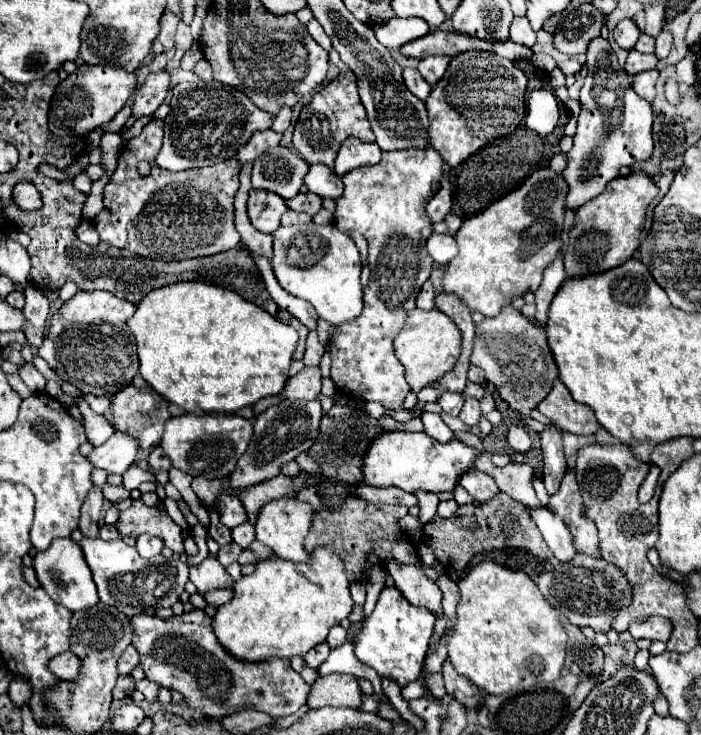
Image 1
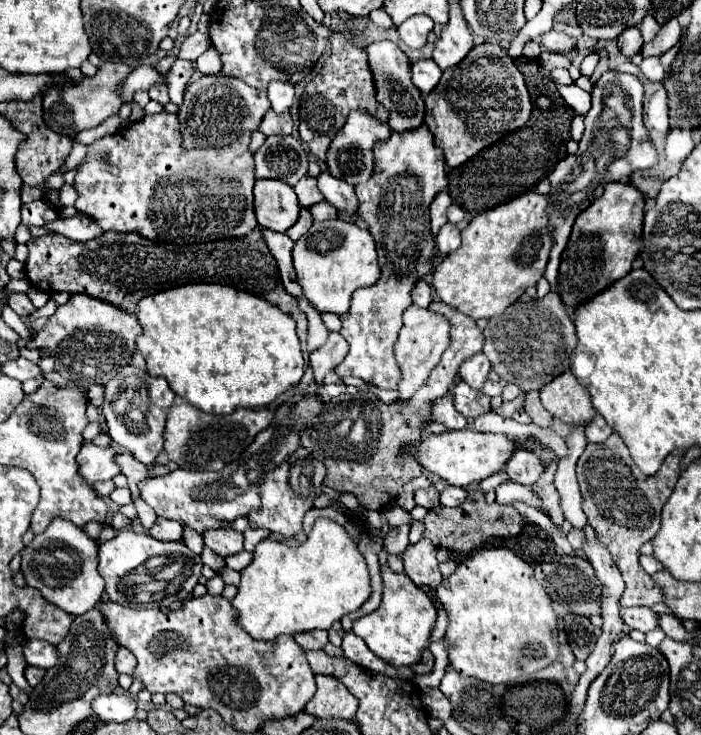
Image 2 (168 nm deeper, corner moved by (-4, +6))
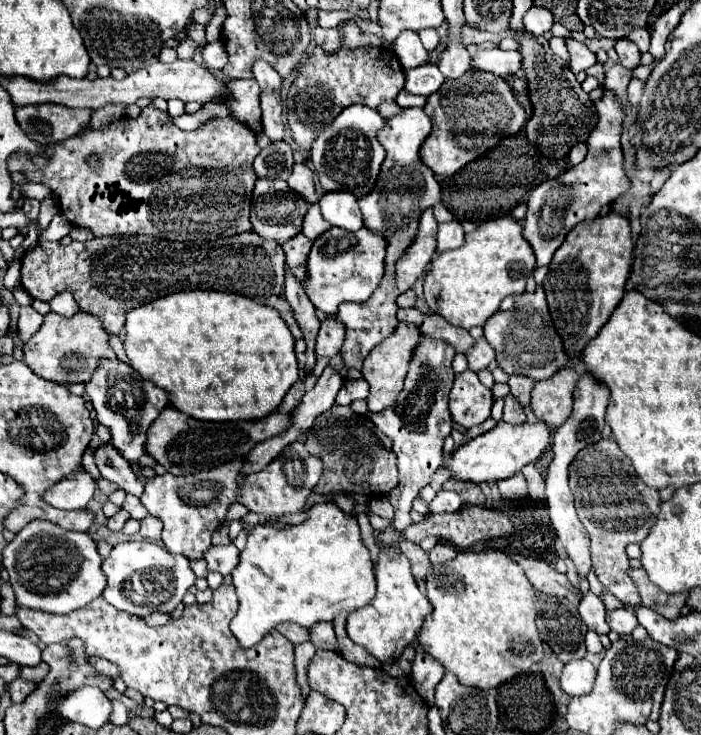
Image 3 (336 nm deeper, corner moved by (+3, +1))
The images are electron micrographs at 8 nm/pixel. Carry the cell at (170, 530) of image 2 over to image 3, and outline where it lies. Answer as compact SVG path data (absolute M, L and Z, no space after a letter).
M148 515L148 517L144 517L142 521L140 521L140 535L144 537L144 539L152 539L152 541L156 541L156 539L160 539L160 533L162 533L162 521L160 519L154 519L152 515Z

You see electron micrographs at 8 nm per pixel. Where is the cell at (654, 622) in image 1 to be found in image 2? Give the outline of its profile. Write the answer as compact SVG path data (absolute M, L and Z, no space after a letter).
M621 608L621 618L633 630L651 632L657 628L657 614L651 608Z

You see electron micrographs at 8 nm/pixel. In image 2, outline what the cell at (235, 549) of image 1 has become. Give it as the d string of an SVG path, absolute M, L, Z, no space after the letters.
M299 446L281 466L269 472L259 486L261 508L257 512L251 510L249 526L251 528L267 528L271 532L279 532L285 538L291 538L301 530L301 522L307 510L313 508L315 498L323 492L321 484L325 478L325 466L315 460L303 446Z

